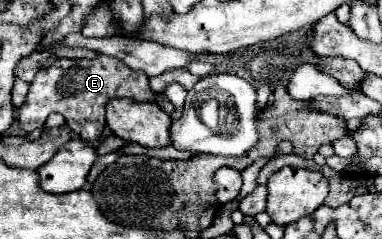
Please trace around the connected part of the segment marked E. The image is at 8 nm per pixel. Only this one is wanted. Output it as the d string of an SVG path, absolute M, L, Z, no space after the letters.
M98 55L96 59L56 59L50 67L40 69L30 83L30 91L20 109L16 109L16 121L24 133L32 133L42 127L50 113L62 113L68 127L86 143L98 145L106 123L106 105L110 99L132 99L138 103L154 101L156 95L148 85L146 73L138 73L126 67L116 57Z

